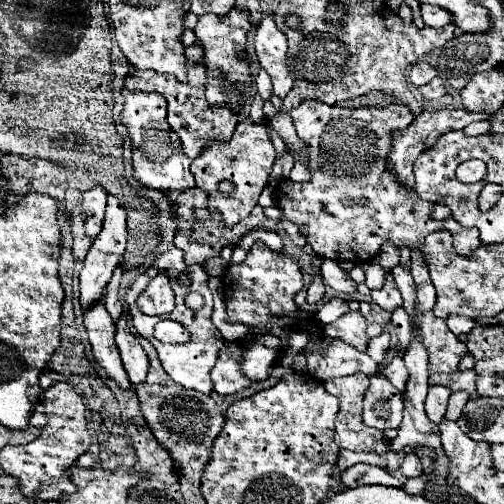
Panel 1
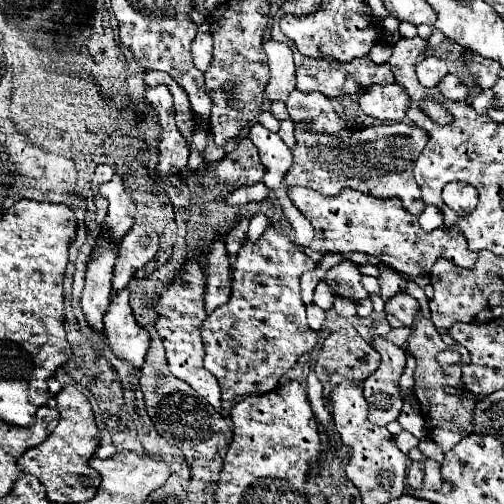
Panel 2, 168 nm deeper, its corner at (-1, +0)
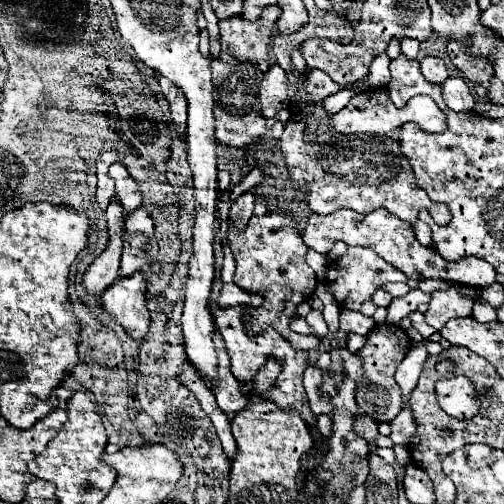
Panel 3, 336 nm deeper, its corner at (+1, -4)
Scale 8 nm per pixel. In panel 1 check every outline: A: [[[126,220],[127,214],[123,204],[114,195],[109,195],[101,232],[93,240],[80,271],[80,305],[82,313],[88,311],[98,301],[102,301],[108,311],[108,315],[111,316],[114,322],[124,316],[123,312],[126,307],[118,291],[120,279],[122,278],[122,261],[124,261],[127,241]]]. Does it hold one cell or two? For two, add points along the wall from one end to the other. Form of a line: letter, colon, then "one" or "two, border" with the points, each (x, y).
A: two, border (121, 264), (114, 269), (104, 287), (102, 300)

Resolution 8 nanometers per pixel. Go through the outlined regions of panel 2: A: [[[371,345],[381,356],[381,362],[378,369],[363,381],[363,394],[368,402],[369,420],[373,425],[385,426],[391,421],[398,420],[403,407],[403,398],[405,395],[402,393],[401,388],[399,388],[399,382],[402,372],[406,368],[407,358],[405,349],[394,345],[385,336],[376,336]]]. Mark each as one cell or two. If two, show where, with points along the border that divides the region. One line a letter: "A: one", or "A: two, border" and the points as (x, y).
A: one

